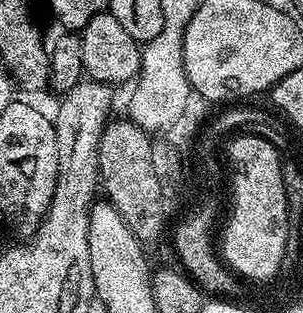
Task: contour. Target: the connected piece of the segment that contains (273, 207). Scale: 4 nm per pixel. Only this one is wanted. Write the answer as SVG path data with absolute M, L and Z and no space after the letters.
M239 132L230 139L231 147L227 150L227 158L231 161L231 194L229 190L229 206L231 202L231 215L227 218L227 227L222 227L221 238L223 234L223 248L221 244L221 258L224 263L240 279L244 279L246 274L255 274L255 278L267 278L267 274L275 274L275 266L279 266L279 258L283 254L283 238L287 238L287 230L283 230L283 218L287 218L287 214L283 214L283 182L279 182L279 168L284 163L284 159L279 156L279 150L267 138L258 138L255 134L247 134L248 132Z

